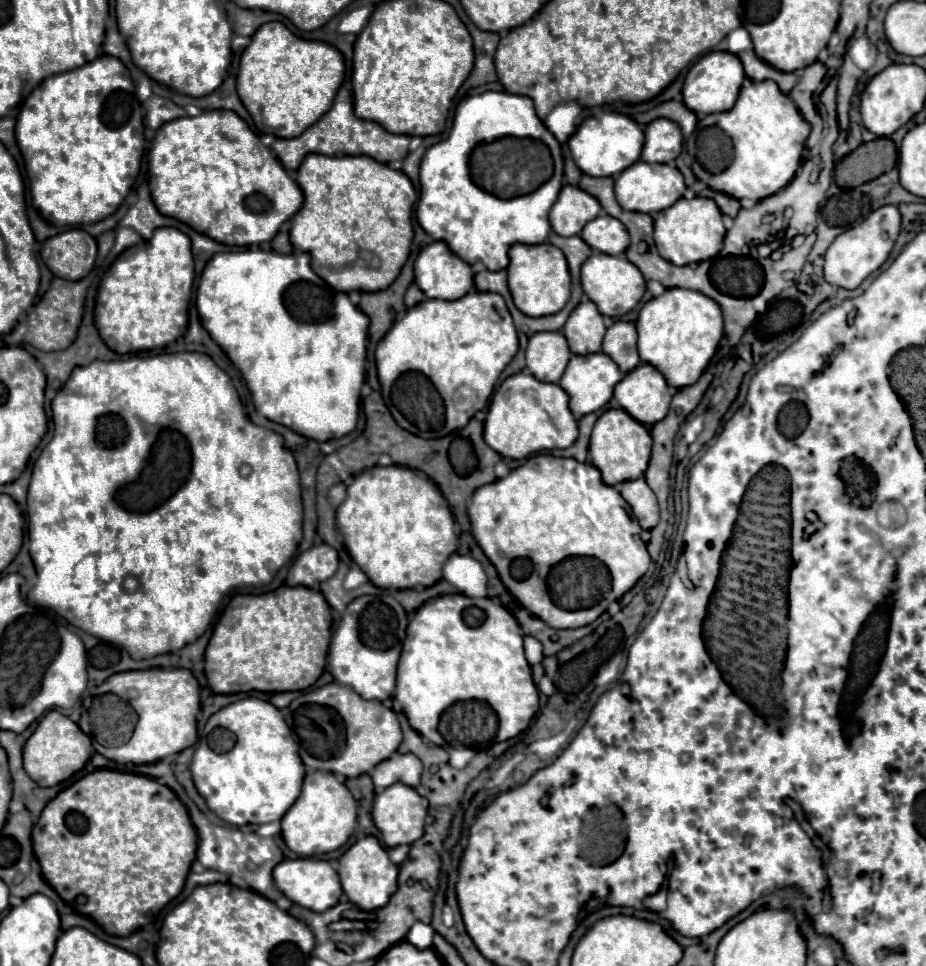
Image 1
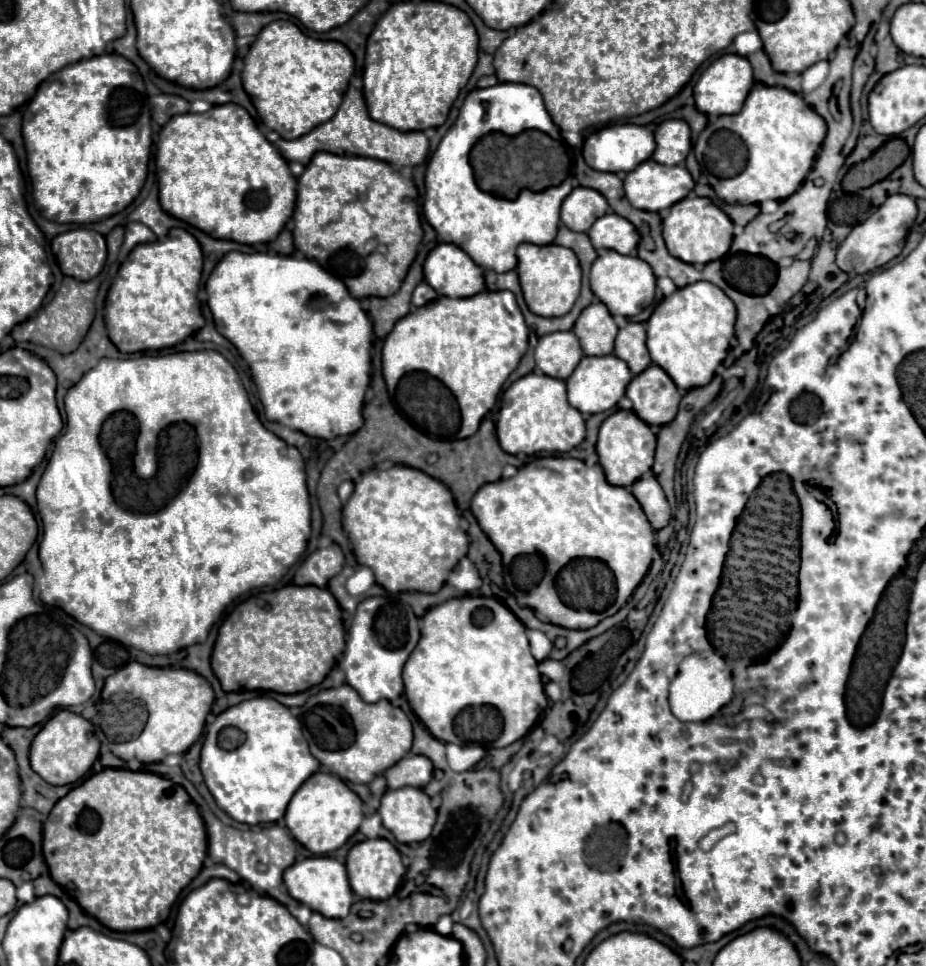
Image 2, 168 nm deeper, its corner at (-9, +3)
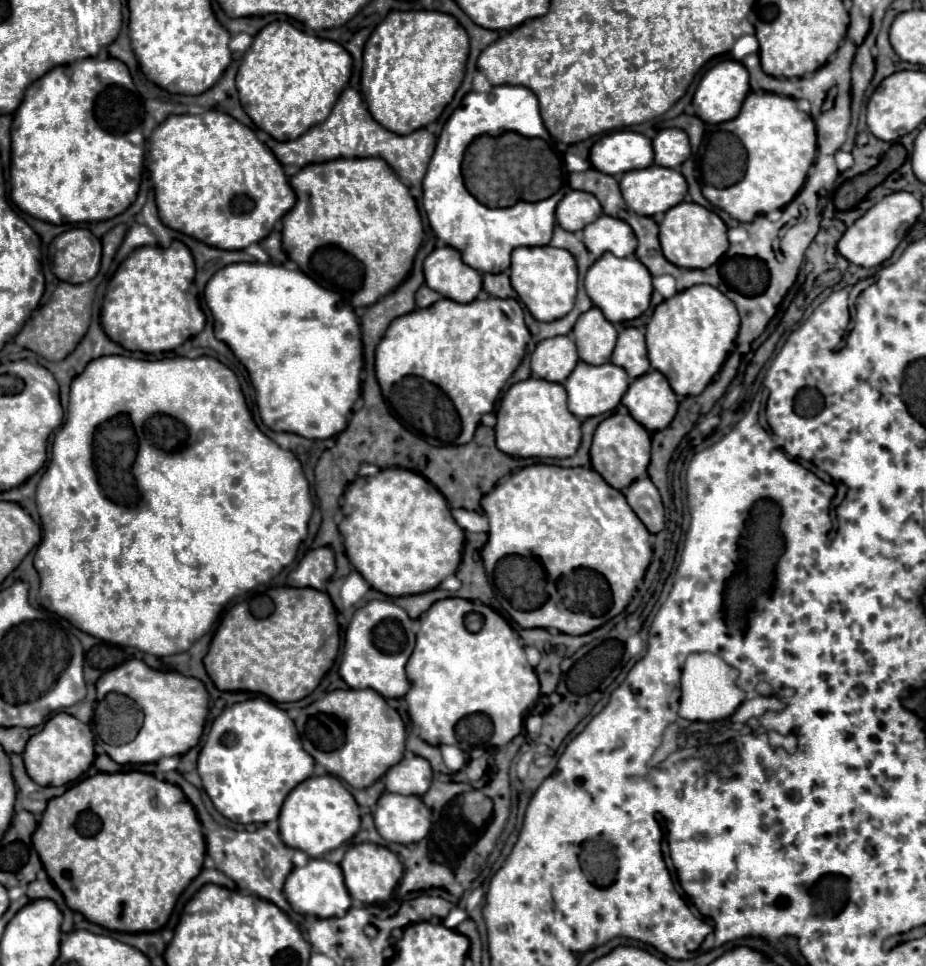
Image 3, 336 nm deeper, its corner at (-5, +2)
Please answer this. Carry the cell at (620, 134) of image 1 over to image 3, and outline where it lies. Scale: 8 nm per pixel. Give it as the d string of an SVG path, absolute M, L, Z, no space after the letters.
M618 130L618 132L610 132L604 134L600 140L596 140L590 148L590 164L604 172L604 174L624 174L628 170L636 170L642 166L650 166L654 160L654 152L650 150L650 140L638 132L630 132L630 130Z

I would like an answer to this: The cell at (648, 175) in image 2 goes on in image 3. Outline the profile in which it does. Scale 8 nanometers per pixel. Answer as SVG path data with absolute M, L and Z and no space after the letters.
M652 164L648 168L622 174L620 190L632 212L640 216L654 216L680 204L688 192L688 184L680 170Z

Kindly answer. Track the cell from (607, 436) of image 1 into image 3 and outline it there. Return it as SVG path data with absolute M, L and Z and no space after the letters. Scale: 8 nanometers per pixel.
M612 414L598 424L592 440L590 458L592 458L592 468L610 486L622 490L630 486L630 482L646 476L646 468L650 462L650 434L642 424L634 422L630 414Z

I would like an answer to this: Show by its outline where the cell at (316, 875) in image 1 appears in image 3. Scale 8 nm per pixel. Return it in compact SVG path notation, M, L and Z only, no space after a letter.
M310 858L306 866L302 868L294 868L284 884L284 894L290 902L290 906L294 908L294 912L298 914L310 914L310 916L318 916L318 918L340 918L348 912L352 898L344 886L344 876L338 864L332 864L324 858Z

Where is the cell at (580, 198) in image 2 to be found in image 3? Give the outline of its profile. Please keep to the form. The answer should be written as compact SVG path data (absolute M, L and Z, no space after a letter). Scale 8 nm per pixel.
M570 190L556 208L558 224L568 232L578 232L586 224L594 222L602 214L602 206L596 196L580 190Z

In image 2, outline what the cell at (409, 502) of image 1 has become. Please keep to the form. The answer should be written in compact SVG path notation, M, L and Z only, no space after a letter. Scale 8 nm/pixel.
M392 465L385 470L378 468L363 473L356 481L352 497L346 501L342 515L344 531L354 543L356 561L370 567L376 575L376 583L392 595L404 591L438 593L446 583L450 569L468 553L468 537L460 529L460 515L450 489L438 479L412 467Z

